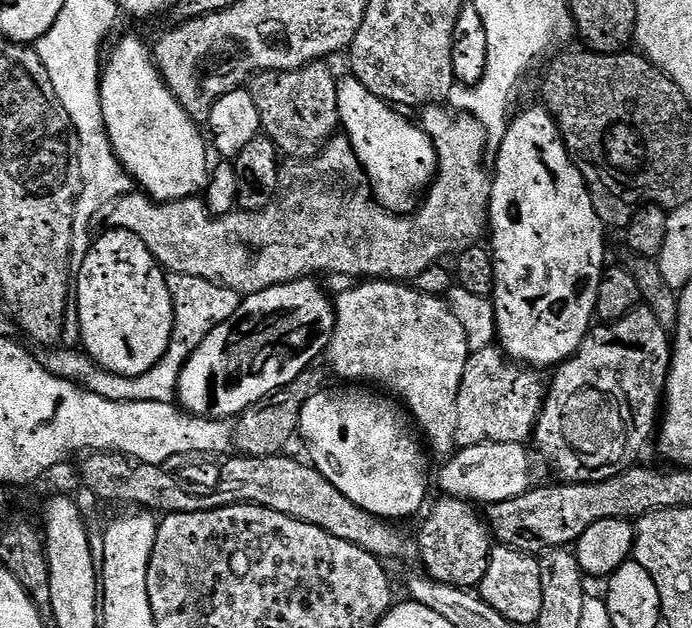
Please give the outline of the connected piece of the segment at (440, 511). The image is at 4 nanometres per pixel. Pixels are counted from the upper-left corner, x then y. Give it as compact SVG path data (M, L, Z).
M440 498L440 501L427 509L428 517L418 531L420 545L419 563L423 571L438 583L452 584L454 587L475 589L486 578L486 566L494 547L489 529L485 527L483 515L475 512L467 500Z

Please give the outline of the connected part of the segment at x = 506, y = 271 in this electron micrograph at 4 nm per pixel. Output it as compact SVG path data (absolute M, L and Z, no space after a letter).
M543 106L528 108L525 112L520 112L511 117L506 134L498 146L500 152L496 156L496 172L492 176L492 197L488 207L488 222L490 225L490 251L492 253L492 265L494 266L494 290L490 297L493 310L496 312L496 335L499 347L505 356L519 362L524 366L531 366L537 370L555 369L557 366L569 360L578 350L578 346L584 341L594 324L596 315L596 299L598 298L598 286L600 279L604 276L606 261L604 261L604 232L606 226L600 220L600 215L596 213L596 207L592 201L591 194L588 193L588 184L584 181L584 176L576 168L574 156L568 152L564 140L560 137L560 128L556 125L556 120Z

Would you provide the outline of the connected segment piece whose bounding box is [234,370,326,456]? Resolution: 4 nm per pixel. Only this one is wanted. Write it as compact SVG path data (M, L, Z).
M309 370L298 374L294 382L290 382L277 392L271 392L265 400L259 400L250 405L245 412L240 413L234 424L234 444L245 456L278 456L300 431L300 419L306 402L315 392L325 387L324 376L317 370Z

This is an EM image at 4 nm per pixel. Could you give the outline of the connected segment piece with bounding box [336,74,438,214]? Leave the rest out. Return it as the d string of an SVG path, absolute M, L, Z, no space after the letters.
M341 75L336 89L343 135L347 136L358 162L364 167L364 175L374 189L375 203L397 214L411 213L417 207L422 190L436 179L438 154L434 142L419 123L411 124L403 111L370 94L356 76Z

